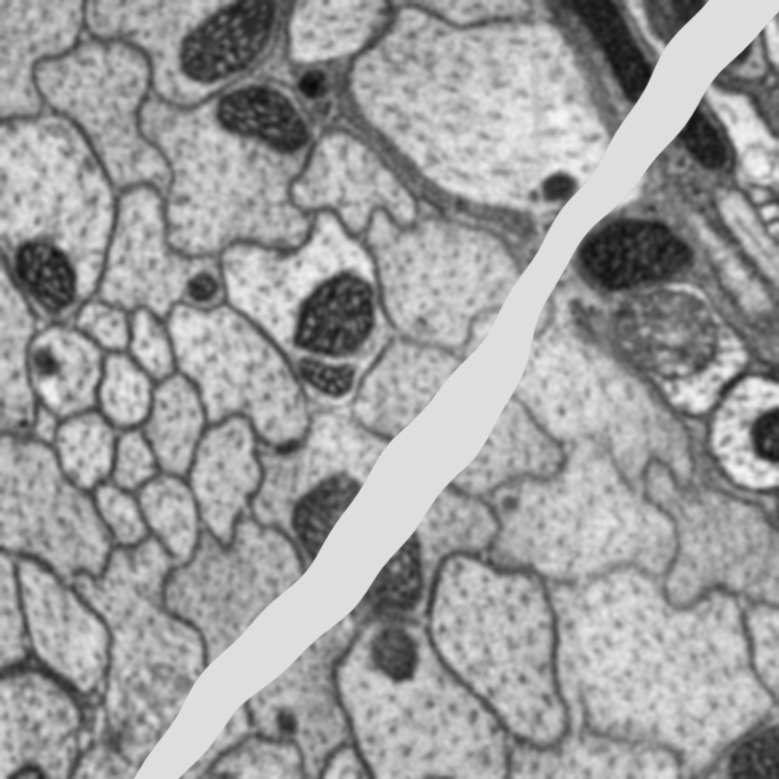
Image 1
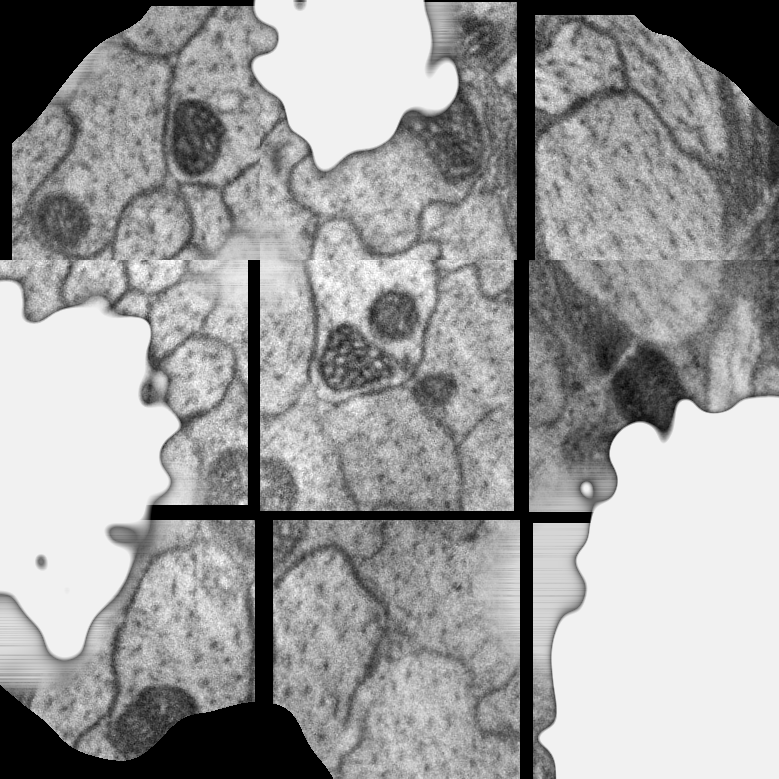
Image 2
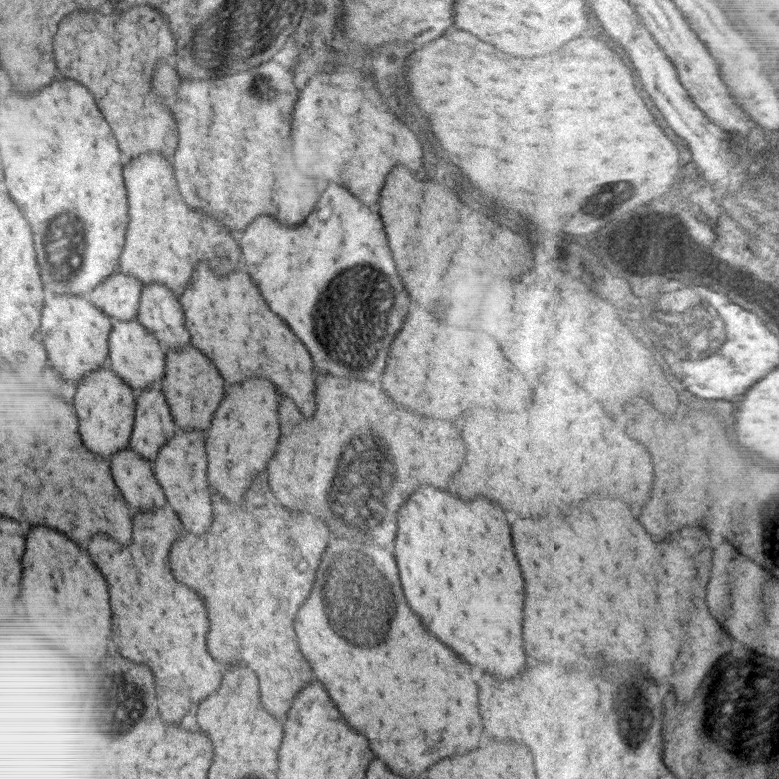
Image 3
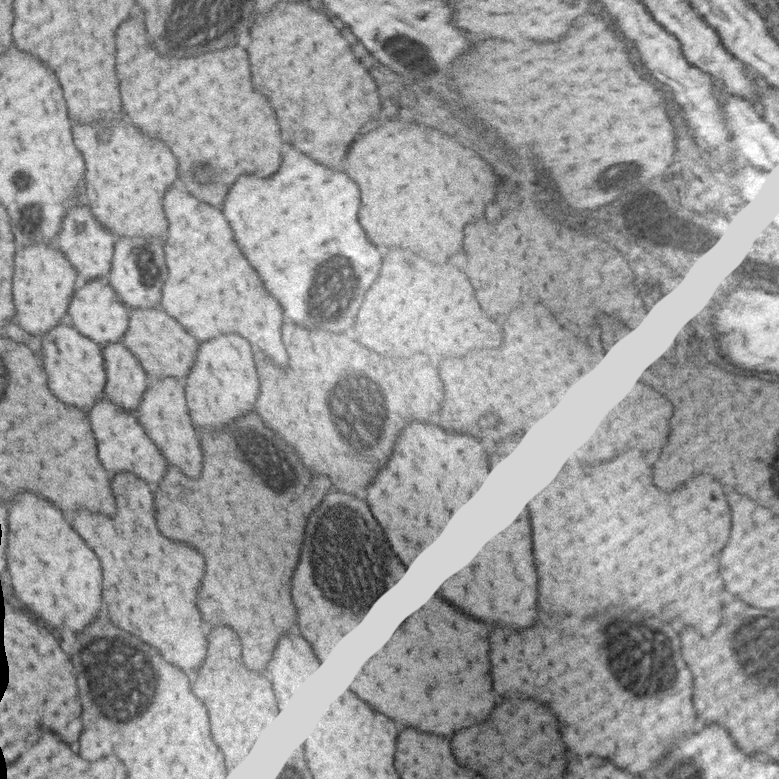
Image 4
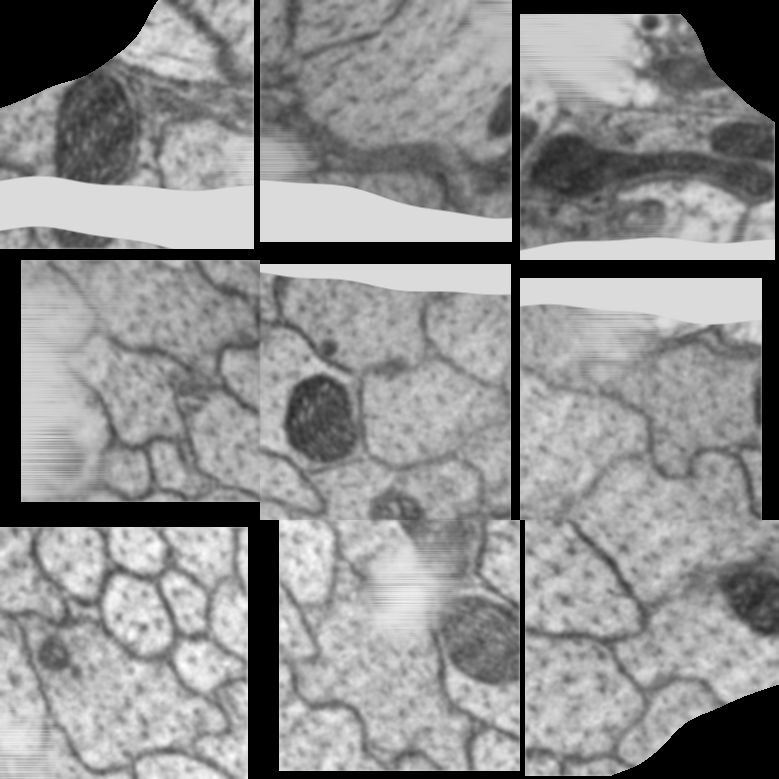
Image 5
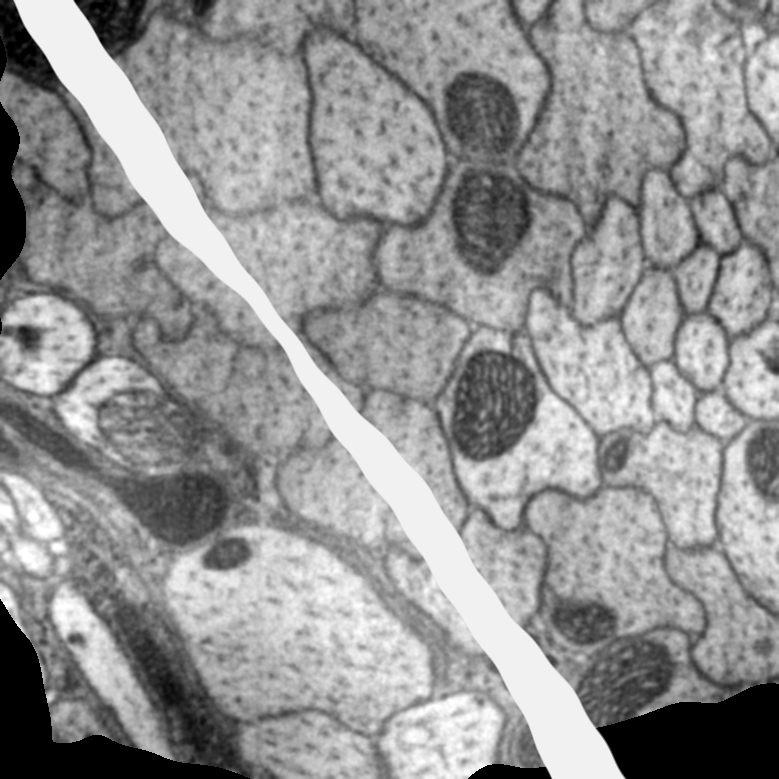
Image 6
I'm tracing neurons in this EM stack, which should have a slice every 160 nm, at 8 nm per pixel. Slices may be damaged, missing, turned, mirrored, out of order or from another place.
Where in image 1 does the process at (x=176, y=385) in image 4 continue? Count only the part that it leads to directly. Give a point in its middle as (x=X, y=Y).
(x=168, y=507)

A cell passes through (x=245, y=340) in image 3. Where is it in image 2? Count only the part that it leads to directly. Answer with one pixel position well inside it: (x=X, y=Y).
(x=267, y=318)

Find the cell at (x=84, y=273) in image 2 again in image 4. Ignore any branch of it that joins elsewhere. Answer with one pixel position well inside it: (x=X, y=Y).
(x=75, y=368)

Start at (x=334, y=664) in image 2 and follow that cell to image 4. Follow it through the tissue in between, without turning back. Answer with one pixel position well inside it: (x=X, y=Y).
(x=435, y=498)

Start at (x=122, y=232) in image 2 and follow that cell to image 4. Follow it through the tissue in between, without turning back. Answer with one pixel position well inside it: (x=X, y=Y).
(x=44, y=282)

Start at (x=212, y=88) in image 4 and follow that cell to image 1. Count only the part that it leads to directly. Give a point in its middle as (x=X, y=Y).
(x=234, y=158)

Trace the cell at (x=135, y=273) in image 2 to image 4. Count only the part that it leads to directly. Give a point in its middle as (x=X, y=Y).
(x=95, y=311)

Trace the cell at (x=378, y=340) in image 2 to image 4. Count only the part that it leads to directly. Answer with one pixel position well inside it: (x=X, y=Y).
(x=299, y=230)

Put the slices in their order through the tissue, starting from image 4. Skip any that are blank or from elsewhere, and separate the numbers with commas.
4, 5, 3, 6, 1, 2

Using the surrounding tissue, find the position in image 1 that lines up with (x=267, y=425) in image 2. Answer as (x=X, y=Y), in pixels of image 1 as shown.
(x=304, y=479)

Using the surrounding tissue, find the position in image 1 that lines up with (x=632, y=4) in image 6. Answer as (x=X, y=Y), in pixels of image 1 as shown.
(x=246, y=734)

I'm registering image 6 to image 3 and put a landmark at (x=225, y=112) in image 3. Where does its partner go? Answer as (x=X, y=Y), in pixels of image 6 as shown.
(x=630, y=614)

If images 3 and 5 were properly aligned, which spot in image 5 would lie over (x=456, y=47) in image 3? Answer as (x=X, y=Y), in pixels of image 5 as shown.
(x=289, y=74)

